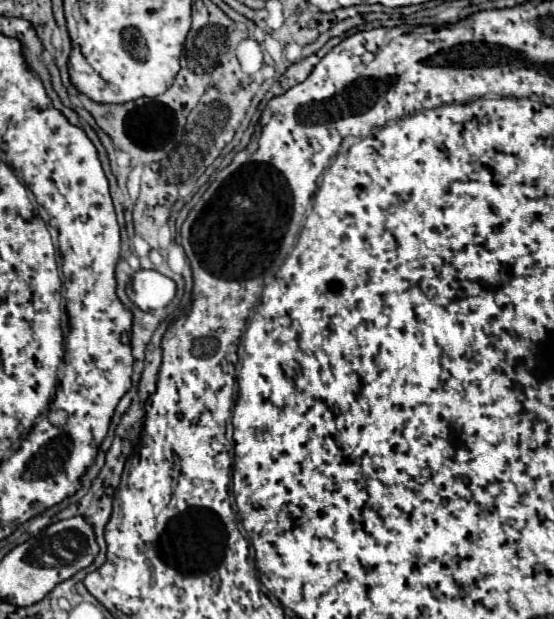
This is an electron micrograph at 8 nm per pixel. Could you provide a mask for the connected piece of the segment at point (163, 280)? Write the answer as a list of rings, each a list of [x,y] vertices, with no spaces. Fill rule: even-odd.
[[[153,269],[137,271],[133,275],[131,285],[127,287],[127,295],[131,297],[131,301],[143,311],[167,307],[175,297],[175,291],[177,291],[175,281]]]

